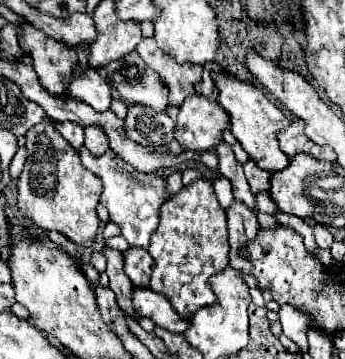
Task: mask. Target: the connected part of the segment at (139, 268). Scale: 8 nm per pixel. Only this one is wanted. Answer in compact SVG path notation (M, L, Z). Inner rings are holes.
M130 247L126 253L126 275L130 277L130 281L140 287L146 289L150 287L150 273L154 267L154 259L150 257L150 253L146 249L138 249L138 247Z

